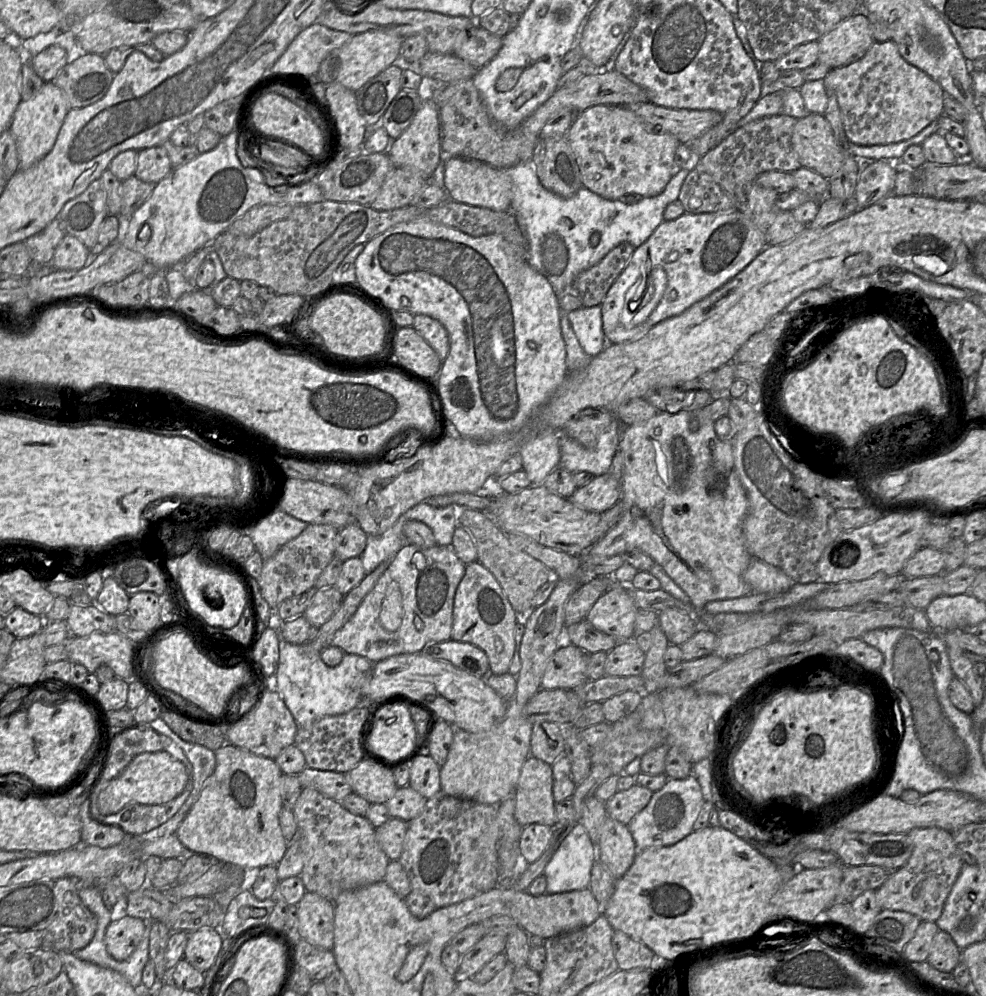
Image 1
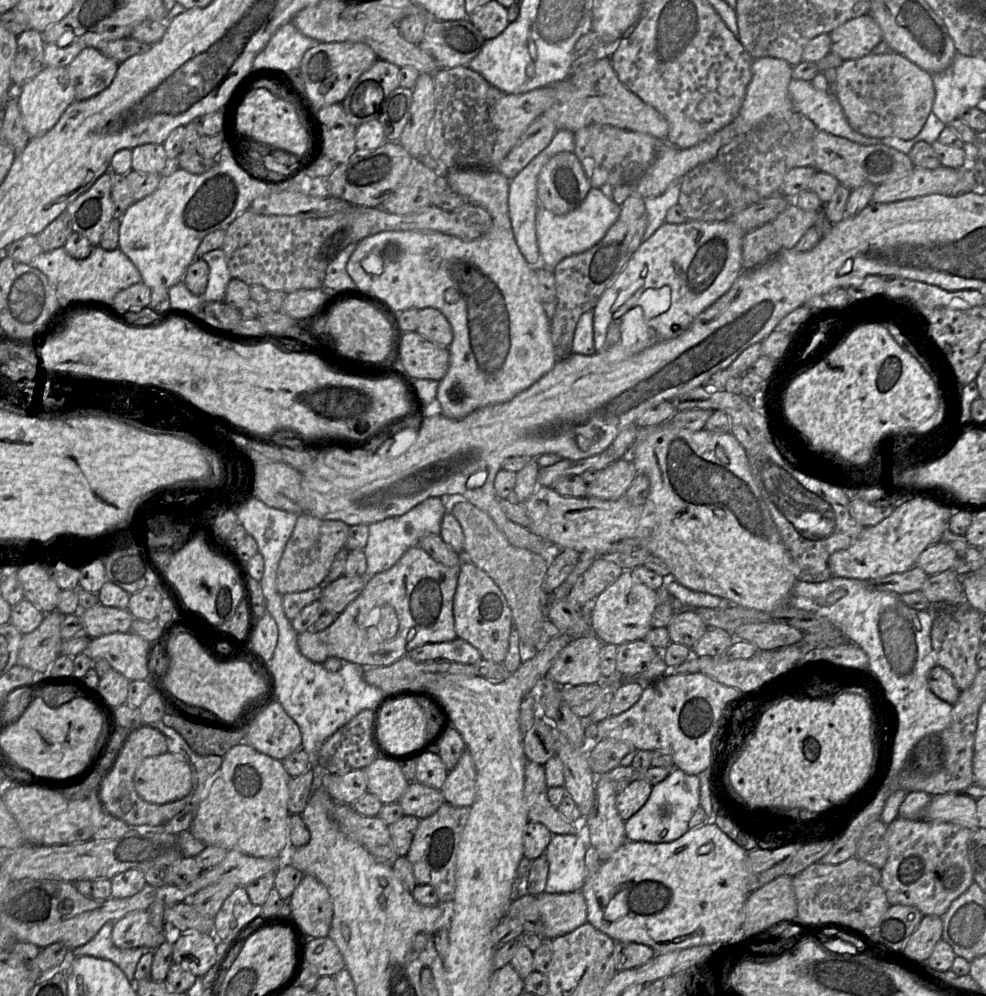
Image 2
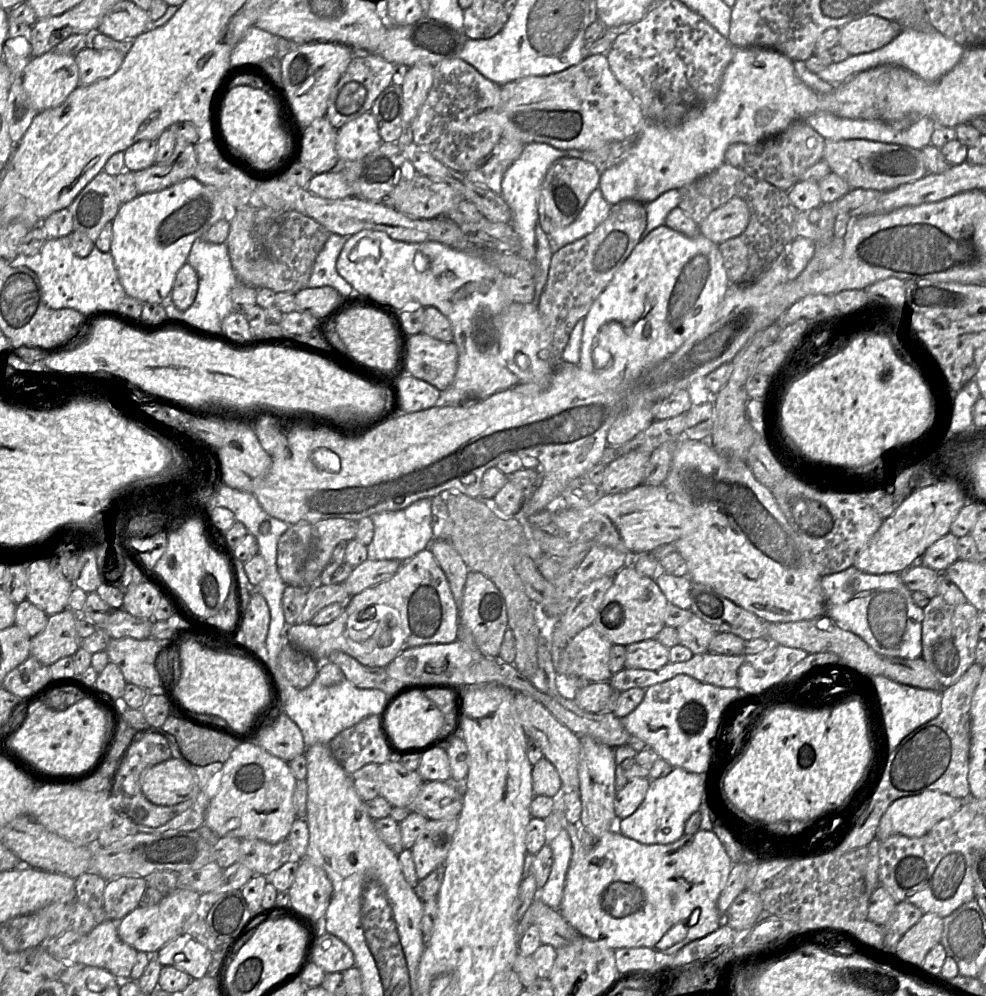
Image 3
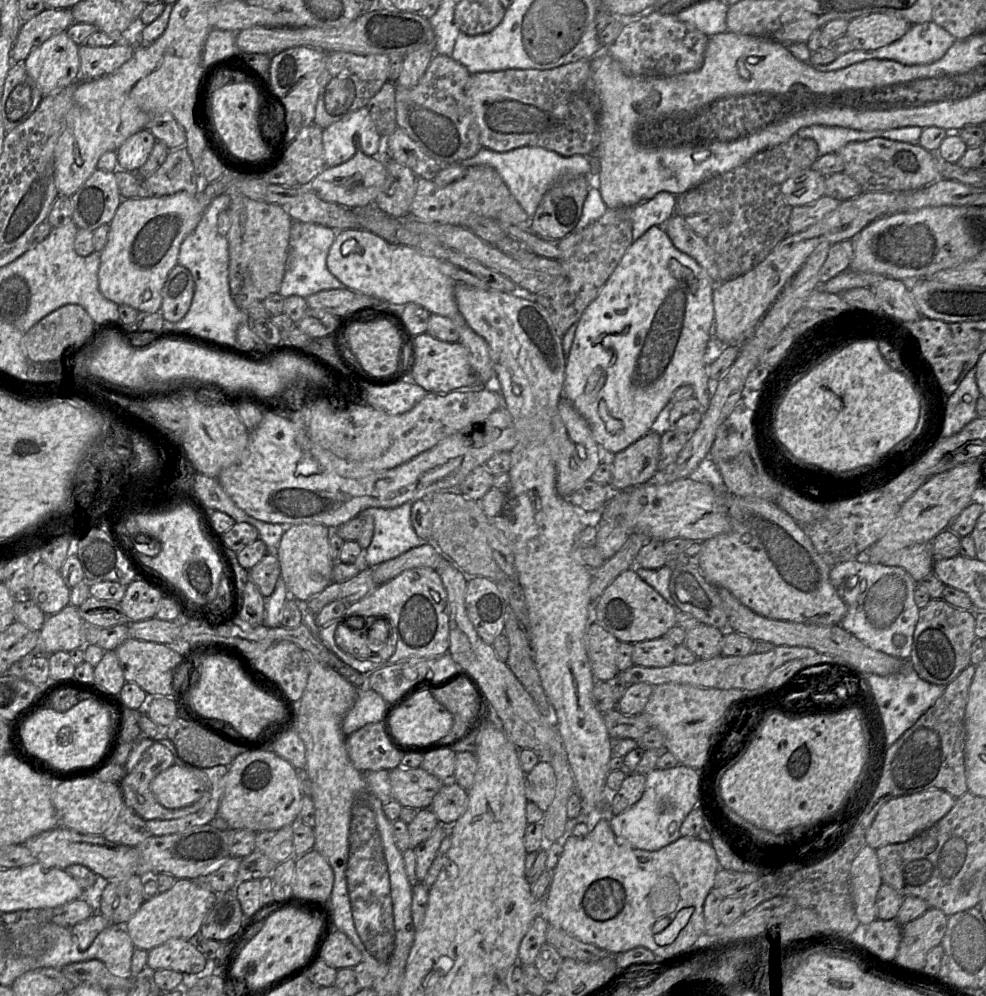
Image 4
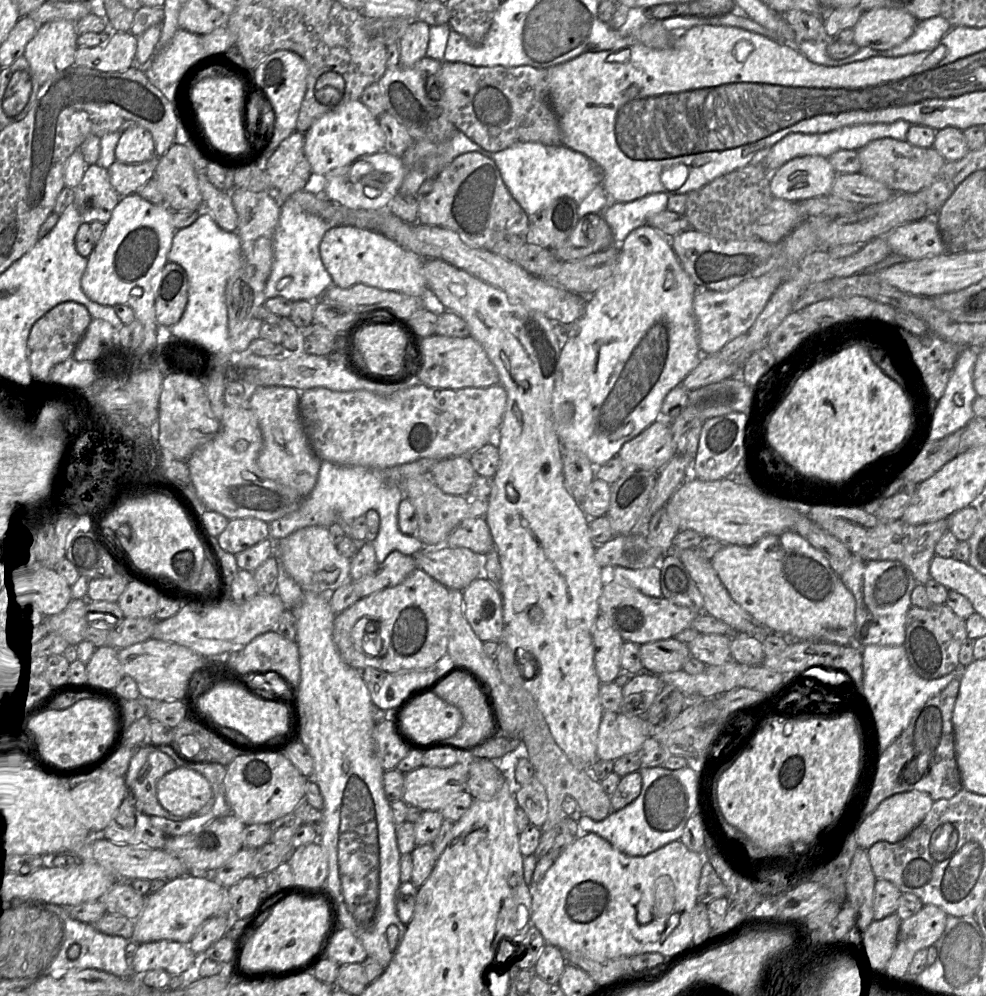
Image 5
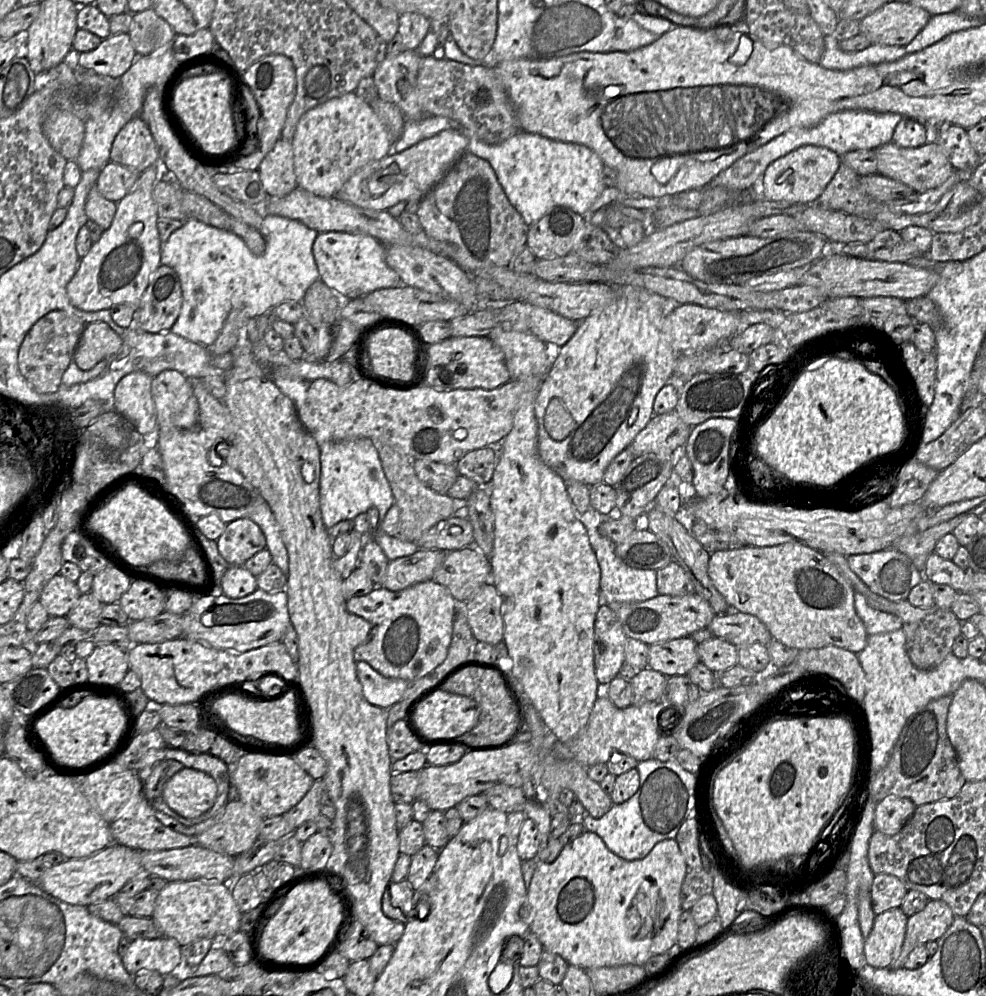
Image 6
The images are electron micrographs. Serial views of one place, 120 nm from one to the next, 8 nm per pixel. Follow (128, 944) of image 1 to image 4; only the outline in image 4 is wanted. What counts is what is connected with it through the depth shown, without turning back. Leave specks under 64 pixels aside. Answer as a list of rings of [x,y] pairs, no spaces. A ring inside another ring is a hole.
[[[178,879],[170,890],[144,900],[135,915],[124,925],[124,929],[134,947],[145,951],[171,939],[194,941],[217,896],[214,891],[195,880]]]

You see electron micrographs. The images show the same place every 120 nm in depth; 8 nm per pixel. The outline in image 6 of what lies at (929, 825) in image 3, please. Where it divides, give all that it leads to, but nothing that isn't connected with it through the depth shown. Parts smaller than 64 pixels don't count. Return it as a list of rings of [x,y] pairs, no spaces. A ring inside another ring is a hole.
[[[890,795],[877,803],[874,814],[874,831],[888,836],[897,834],[910,819],[916,805],[908,798]]]

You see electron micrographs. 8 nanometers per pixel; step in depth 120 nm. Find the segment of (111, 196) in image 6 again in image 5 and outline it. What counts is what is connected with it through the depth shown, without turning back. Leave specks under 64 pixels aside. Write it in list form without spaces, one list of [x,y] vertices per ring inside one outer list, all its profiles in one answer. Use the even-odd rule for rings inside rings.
[[[158,158],[140,164],[114,162],[107,171],[110,183],[119,196],[135,194],[150,181],[158,166]]]

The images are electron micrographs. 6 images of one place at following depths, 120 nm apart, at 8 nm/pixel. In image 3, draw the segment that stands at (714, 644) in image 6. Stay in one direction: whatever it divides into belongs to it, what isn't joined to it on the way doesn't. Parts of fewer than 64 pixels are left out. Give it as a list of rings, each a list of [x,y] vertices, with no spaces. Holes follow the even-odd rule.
[[[694,614],[676,629],[679,644],[688,648],[694,655],[708,652],[710,641],[717,634],[709,623]]]

